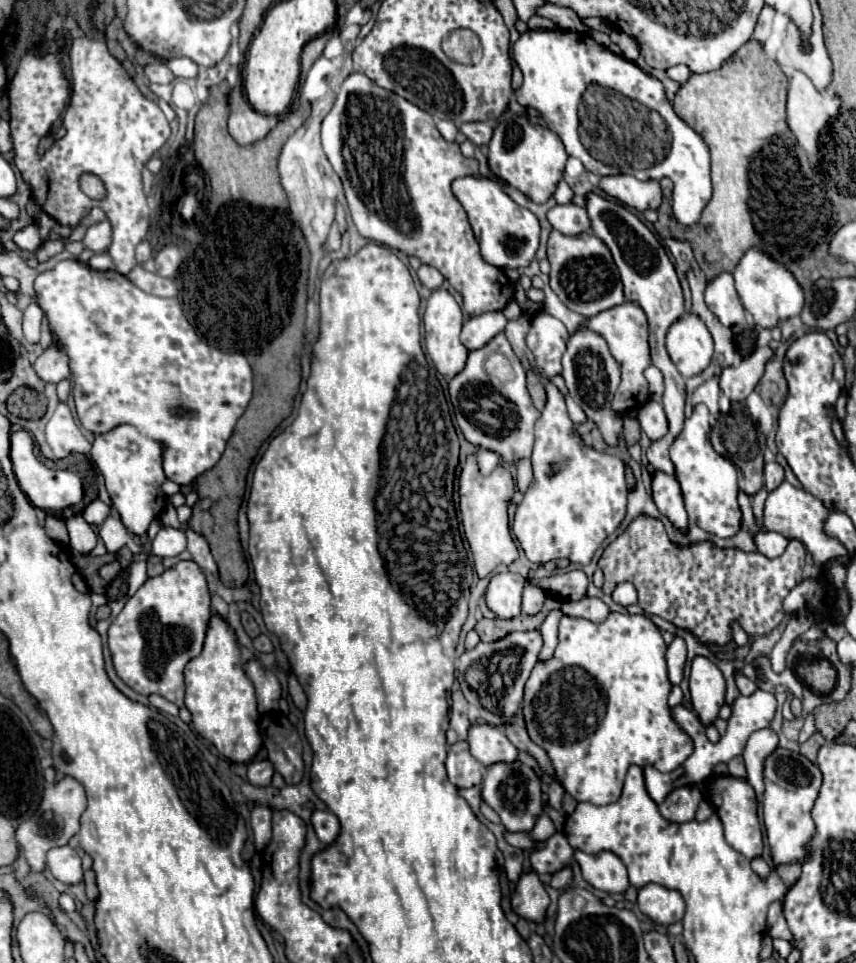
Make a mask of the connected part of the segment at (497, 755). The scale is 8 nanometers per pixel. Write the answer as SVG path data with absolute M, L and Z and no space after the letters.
M471 725L469 727L469 747L475 759L485 767L493 763L511 763L517 759L517 747L507 739L505 731L493 725Z

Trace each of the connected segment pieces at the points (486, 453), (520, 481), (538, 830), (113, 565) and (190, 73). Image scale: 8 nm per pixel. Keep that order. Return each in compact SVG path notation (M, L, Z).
M479 449L479 451L477 451L477 461L479 461L481 473L487 475L489 471L493 471L493 467L499 465L501 457L499 457L495 451L491 451L491 449Z
M527 457L519 459L517 461L517 489L525 493L527 487L529 487L529 483L531 483L531 477L533 477L533 473L531 473L531 461Z
M541 815L541 819L537 819L537 827L531 831L531 837L535 841L547 841L553 833L555 833L555 825L553 825L551 817L549 815Z
M113 559L111 563L103 565L97 573L99 573L99 577L103 577L103 579L109 583L109 581L113 581L113 579L121 573L121 565L119 565L119 561L117 561L117 559Z
M185 57L171 59L167 61L167 65L175 77L195 77L197 75L197 65L191 59L185 59Z

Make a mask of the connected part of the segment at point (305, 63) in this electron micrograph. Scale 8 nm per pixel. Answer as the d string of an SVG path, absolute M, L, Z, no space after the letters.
M325 33L325 35L316 37L305 45L301 55L301 74L305 74L307 71L309 71L309 67L311 67L311 65L317 61L317 57L320 57L322 54L328 39L329 36L327 33Z

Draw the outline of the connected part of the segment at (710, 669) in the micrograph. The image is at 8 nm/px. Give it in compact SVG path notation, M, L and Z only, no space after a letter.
M695 657L689 675L691 703L701 719L703 727L709 727L719 717L719 709L725 705L725 679L715 663L705 657Z

